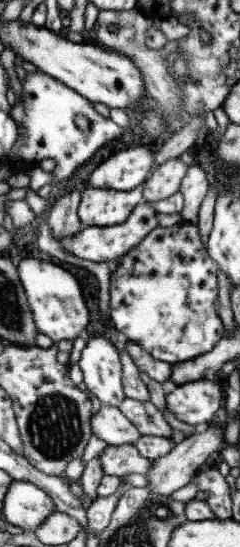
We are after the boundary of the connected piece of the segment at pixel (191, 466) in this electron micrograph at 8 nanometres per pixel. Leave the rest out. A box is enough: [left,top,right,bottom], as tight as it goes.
[145,425,224,496]

